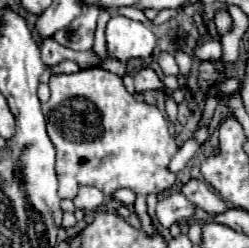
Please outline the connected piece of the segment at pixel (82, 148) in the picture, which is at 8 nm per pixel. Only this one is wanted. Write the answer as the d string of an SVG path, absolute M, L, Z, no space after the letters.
M91 66L73 74L53 74L49 80L51 98L43 104L47 118L47 134L57 148L59 196L75 198L81 186L97 186L111 196L117 188L131 188L135 194L159 194L173 186L175 174L167 170L171 156L177 152L175 140L169 136L163 114L145 102L137 102L123 86L123 80L101 66Z

